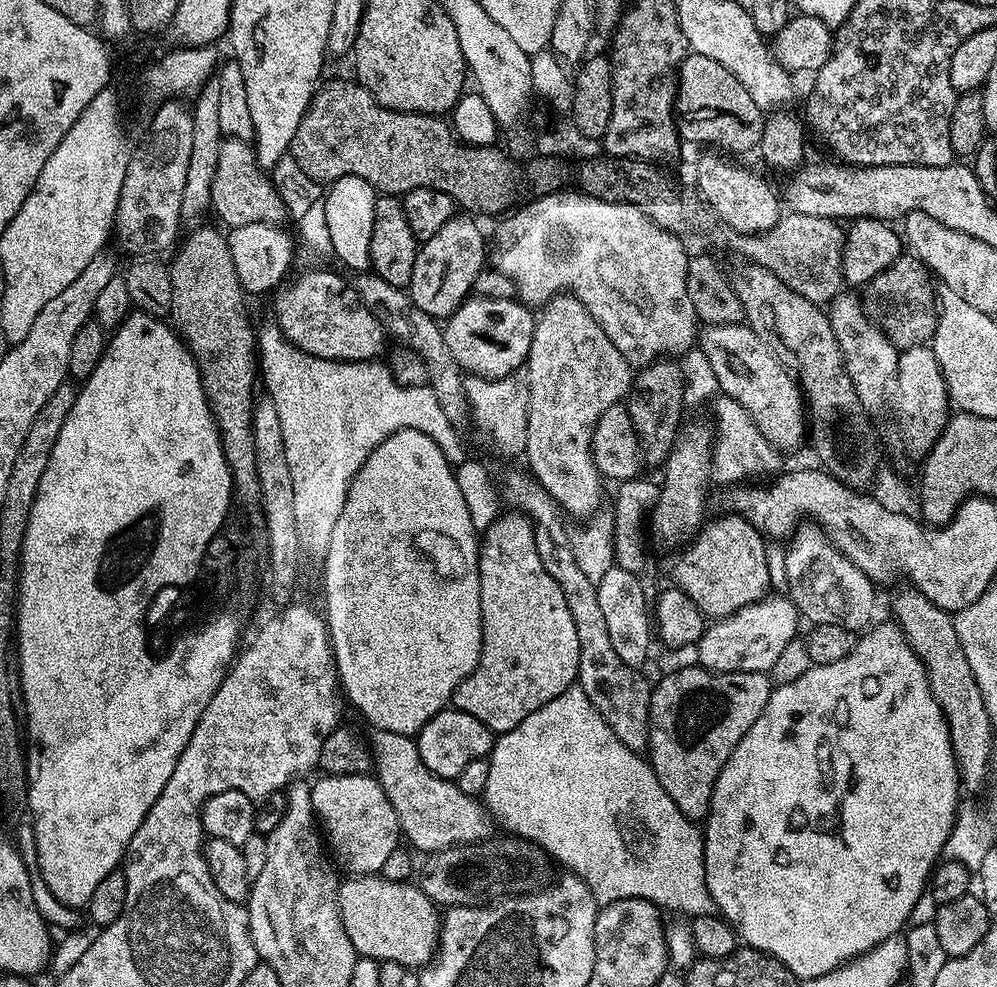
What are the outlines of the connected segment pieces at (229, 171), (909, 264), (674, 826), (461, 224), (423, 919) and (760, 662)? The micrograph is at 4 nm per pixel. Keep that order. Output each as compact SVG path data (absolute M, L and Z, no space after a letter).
M226 138L220 143L211 211L216 212L217 218L221 220L219 223L228 224L229 229L246 226L248 223L279 225L282 218L285 218L283 200L265 169L256 161L256 149L249 141Z
M908 254L901 255L899 260L867 284L871 311L878 317L879 323L888 332L888 340L897 350L927 345L936 333L938 296L934 288L932 292L932 284L934 280L928 269Z
M578 686L567 688L558 698L546 702L534 714L522 718L514 730L499 733L495 737L490 753L492 765L490 766L490 779L486 782L486 790L482 797L489 813L497 821L505 824L505 829L511 830L515 835L531 842L535 847L543 850L549 857L561 860L569 873L575 874L584 880L592 893L596 895L597 905L613 904L626 898L642 898L649 900L661 910L669 908L672 912L685 912L688 918L694 916L706 916L713 911L712 895L707 886L706 866L704 865L704 834L698 827L697 821L686 818L678 806L674 806L674 798L662 790L662 782L654 774L651 763L641 753L631 752L625 744L617 738L614 730L598 714L594 702L590 700Z
M457 214L434 234L434 238L423 241L417 250L413 273L406 290L418 310L437 318L447 318L469 299L478 272L486 267L486 236L467 215Z
M360 874L348 879L352 880L345 879L340 885L340 916L357 953L381 962L398 962L406 970L420 970L425 964L429 964L440 947L442 912L435 901L412 882L394 882L379 874Z
M769 594L750 606L742 606L729 616L713 619L705 627L702 638L694 645L699 667L712 672L763 672L771 673L778 654L786 642L797 639L798 611L787 595Z

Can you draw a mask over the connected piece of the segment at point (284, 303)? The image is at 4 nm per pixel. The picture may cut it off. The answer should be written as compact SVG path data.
M304 272L293 284L287 283L276 300L276 316L280 319L279 331L292 344L296 344L311 356L327 360L343 360L345 362L372 362L384 348L386 333L374 318L372 311L365 306L362 298L351 283L348 284L336 272Z

